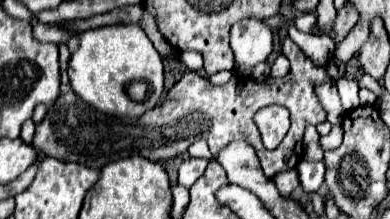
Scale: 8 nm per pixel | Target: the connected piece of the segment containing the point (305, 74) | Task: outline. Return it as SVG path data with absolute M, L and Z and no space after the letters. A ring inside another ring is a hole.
M285 38L283 40L283 54L291 60L291 72L285 76L285 78L265 78L265 80L253 80L253 78L231 78L229 82L221 84L221 86L215 86L211 84L209 80L205 80L203 76L195 74L195 72L187 72L165 96L165 100L145 112L143 116L139 118L121 118L121 116L109 116L109 114L103 114L95 108L89 108L87 102L83 102L73 90L67 92L67 94L61 94L57 98L57 102L47 110L45 118L37 124L37 130L35 130L35 136L33 136L33 142L31 146L39 152L43 152L45 156L49 158L57 158L57 160L63 160L63 162L77 162L77 164L85 164L89 168L95 168L95 170L101 170L105 164L109 162L115 162L115 160L121 160L121 158L127 158L127 156L143 156L143 158L149 158L153 162L163 162L167 158L173 158L177 154L183 154L187 152L189 148L189 132L201 132L201 136L209 142L209 148L213 154L217 154L223 146L227 146L231 140L245 140L249 142L259 160L261 160L261 168L265 172L267 178L273 178L275 174L283 172L283 170L289 170L289 168L295 168L297 162L303 158L303 132L305 132L305 126L307 124L319 124L325 120L325 110L321 108L315 92L313 92L313 86L327 80L327 74L325 74L325 68L317 68L309 58L305 58L305 54L291 42L291 38ZM269 104L279 104L279 106L285 106L291 114L291 128L285 136L285 140L281 142L281 146L277 150L267 150L263 144L261 144L261 136L259 136L259 130L253 122L253 116L259 108L263 106L269 106Z

